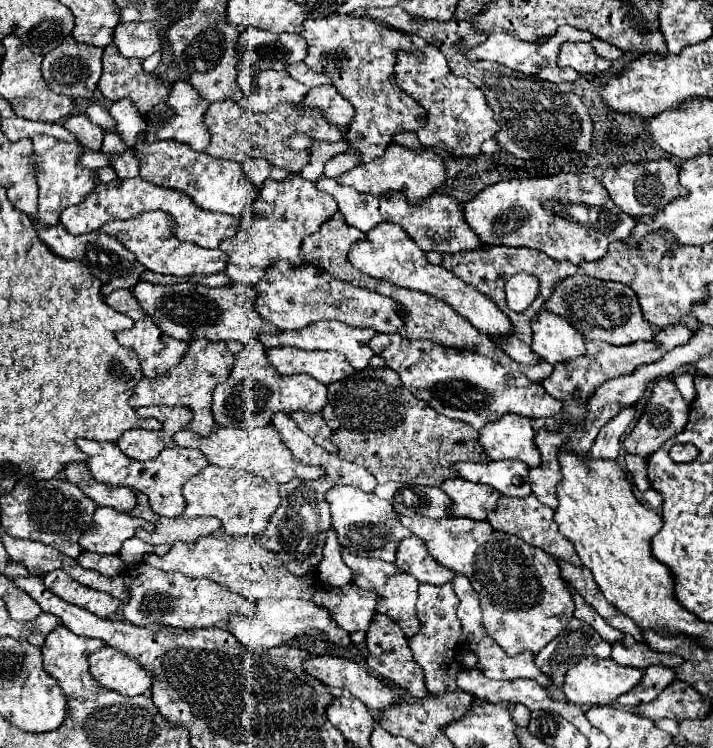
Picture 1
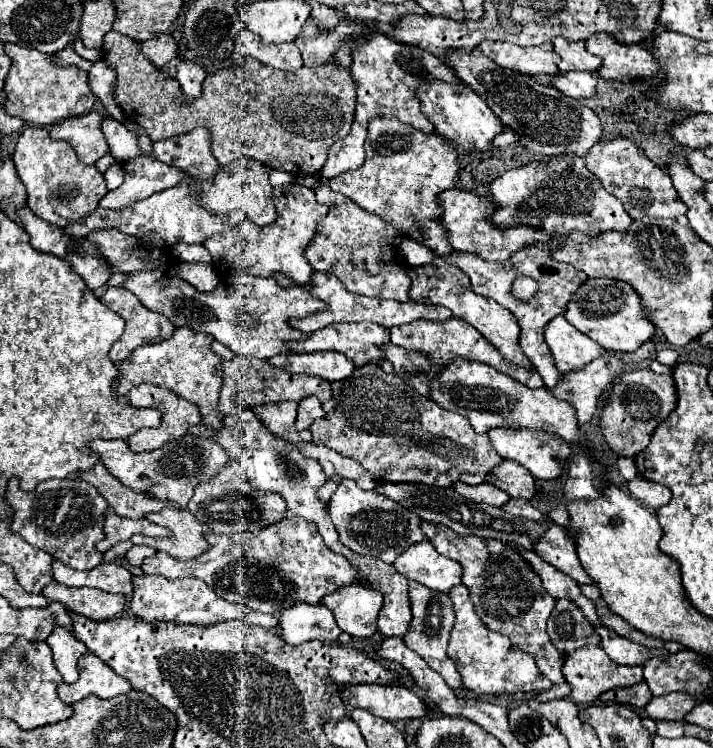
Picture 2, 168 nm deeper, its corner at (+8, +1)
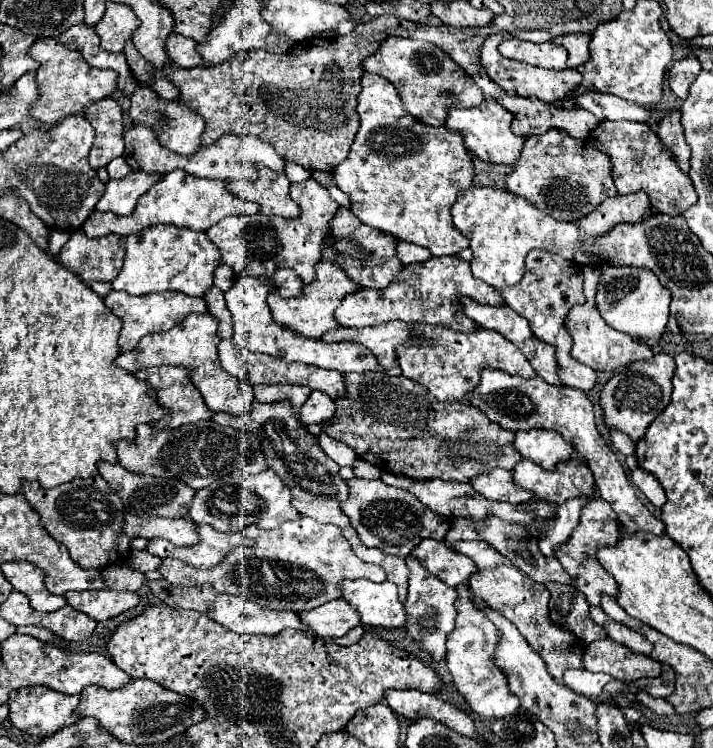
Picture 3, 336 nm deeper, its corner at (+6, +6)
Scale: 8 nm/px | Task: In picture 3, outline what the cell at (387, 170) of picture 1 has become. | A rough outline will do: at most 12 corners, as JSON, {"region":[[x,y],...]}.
{"region":[[362,75],[334,169],[364,225],[438,257],[466,249],[452,205],[474,179],[448,127]]}

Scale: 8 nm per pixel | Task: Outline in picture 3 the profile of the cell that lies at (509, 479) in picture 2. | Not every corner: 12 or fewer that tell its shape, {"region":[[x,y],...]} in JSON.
{"region":[[522,459],[514,483],[558,505],[594,497],[592,471],[582,459],[552,471]]}

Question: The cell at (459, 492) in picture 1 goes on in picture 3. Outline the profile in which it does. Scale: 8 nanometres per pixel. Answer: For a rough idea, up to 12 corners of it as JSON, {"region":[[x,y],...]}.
{"region":[[492,469],[470,481],[490,501],[534,499],[512,481],[512,471]]}

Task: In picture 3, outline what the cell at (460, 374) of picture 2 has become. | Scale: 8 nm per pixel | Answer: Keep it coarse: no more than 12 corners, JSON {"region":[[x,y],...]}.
{"region":[[486,369],[466,399],[510,431],[552,429],[588,461],[626,535],[664,535],[586,393]]}

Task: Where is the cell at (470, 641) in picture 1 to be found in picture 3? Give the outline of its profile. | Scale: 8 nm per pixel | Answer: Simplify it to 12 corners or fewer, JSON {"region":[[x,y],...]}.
{"region":[[456,587],[458,619],[446,663],[484,719],[518,709],[494,665],[494,623]]}

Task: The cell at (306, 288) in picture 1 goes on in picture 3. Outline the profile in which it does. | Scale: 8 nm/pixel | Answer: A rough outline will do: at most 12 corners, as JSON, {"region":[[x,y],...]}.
{"region":[[456,257],[404,267],[344,297],[344,327],[386,321],[478,331],[462,297],[506,305]]}

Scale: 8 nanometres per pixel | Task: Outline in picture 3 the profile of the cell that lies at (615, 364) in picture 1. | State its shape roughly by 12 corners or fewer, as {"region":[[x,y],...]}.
{"region":[[546,429],[516,433],[524,459],[554,469],[574,453],[570,441]]}

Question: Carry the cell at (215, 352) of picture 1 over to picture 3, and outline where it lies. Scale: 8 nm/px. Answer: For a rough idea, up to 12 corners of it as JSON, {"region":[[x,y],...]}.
{"region":[[190,315],[116,365],[182,365],[208,409],[250,413],[252,385],[220,367],[218,321]]}

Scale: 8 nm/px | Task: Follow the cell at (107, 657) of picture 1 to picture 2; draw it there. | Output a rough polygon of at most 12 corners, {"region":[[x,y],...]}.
{"region":[[96,654],[78,660],[78,682],[58,686],[74,704],[88,694],[112,698],[132,690]]}

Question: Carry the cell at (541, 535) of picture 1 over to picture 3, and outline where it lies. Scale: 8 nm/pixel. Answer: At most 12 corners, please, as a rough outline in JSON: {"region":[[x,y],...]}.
{"region":[[592,499],[556,559],[590,605],[618,597],[596,551],[620,541],[606,501]]}

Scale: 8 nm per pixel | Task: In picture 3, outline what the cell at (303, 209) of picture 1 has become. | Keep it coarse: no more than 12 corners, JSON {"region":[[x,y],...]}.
{"region":[[292,183],[296,219],[238,215],[206,231],[236,277],[292,267],[304,283],[338,203]]}

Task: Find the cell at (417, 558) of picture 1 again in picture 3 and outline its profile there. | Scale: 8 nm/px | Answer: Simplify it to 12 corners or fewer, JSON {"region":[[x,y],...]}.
{"region":[[422,541],[414,555],[450,587],[468,585],[470,557],[444,541]]}

